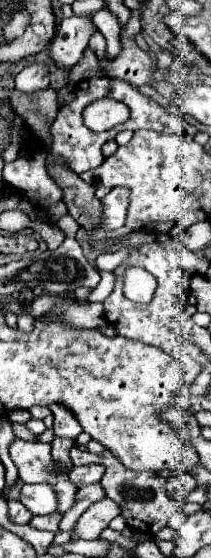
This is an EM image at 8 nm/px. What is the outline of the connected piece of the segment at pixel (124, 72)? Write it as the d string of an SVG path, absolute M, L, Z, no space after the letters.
M120 36L122 52L111 62L111 64L99 64L109 76L125 80L133 86L141 84L151 84L153 82L153 68L151 68L151 58L147 52L143 52L137 46L135 40L129 36Z

